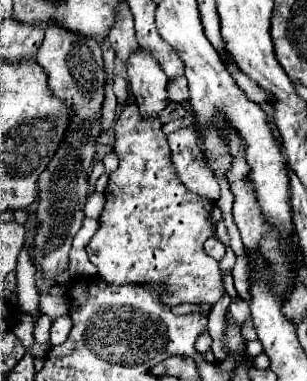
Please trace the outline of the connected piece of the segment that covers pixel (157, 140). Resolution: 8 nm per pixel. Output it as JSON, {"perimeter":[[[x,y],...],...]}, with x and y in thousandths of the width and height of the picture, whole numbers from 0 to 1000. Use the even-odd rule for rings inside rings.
{"perimeter":[[[417,273],[378,315],[371,346],[371,399],[391,415],[391,436],[358,457],[358,483],[339,504],[345,541],[326,562],[326,598],[280,651],[293,688],[319,703],[319,724],[378,751],[502,745],[541,808],[580,798],[704,798],[723,777],[723,724],[710,688],[664,661],[664,630],[691,619],[691,588],[678,577],[691,530],[619,509],[567,457],[541,352],[528,346],[528,320],[515,310],[502,320],[463,320],[463,310],[450,310],[450,283]]]}

